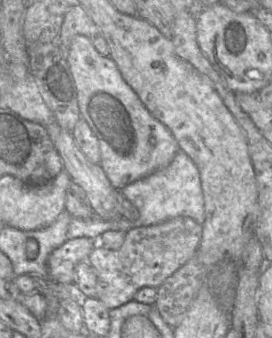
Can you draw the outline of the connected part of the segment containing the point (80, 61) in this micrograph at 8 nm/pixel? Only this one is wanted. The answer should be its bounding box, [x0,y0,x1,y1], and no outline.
[66,35,180,190]

